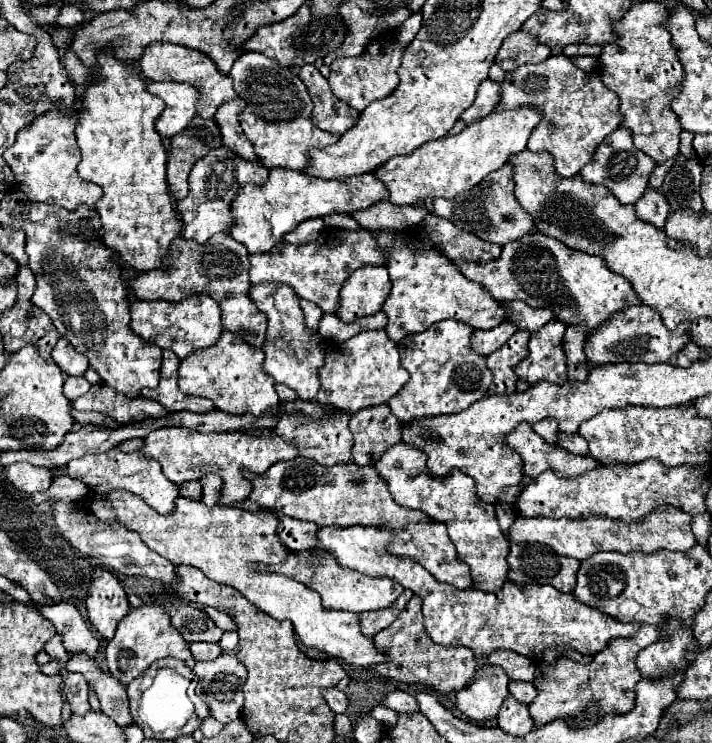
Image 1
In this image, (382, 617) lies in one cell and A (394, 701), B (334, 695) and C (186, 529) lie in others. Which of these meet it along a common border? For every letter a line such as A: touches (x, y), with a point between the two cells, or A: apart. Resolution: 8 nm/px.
A: apart
B: apart
C: touches (361, 629)

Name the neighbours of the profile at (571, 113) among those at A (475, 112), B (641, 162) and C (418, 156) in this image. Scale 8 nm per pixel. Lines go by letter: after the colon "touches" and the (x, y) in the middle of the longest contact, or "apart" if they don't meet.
A: touches (499, 96)
B: touches (598, 146)
C: touches (525, 106)

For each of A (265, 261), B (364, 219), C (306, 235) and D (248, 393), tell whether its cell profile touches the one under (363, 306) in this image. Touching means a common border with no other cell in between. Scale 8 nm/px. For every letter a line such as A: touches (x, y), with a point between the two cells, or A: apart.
A: touches (350, 276)
B: apart
C: apart
D: apart

